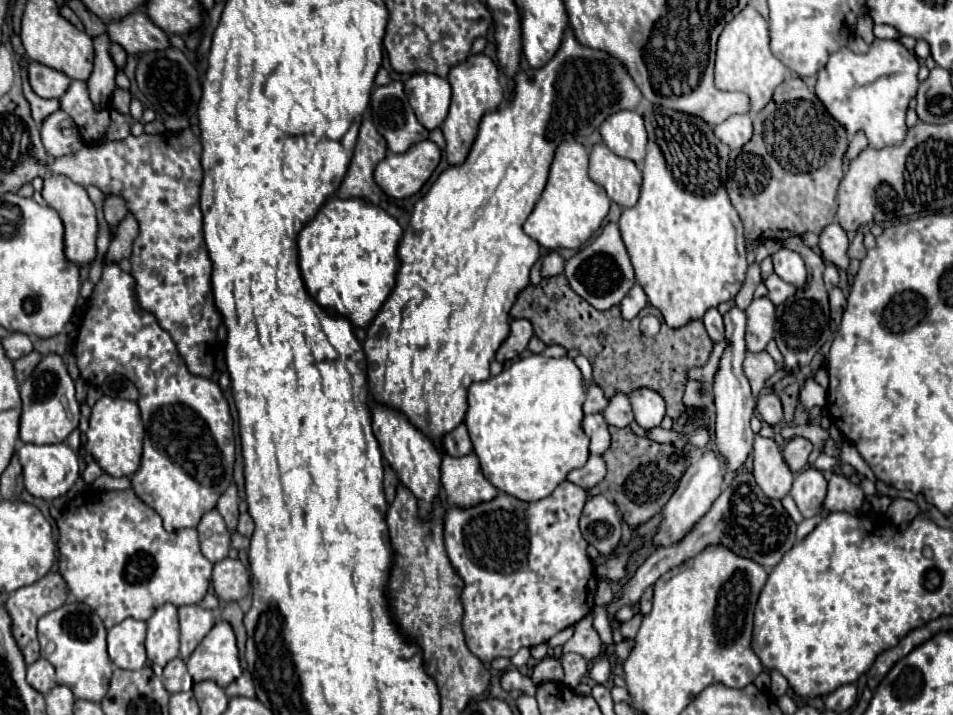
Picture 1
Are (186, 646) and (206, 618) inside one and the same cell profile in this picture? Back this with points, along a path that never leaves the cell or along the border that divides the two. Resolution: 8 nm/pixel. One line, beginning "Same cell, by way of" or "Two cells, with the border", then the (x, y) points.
Same cell, by way of (194, 629)

